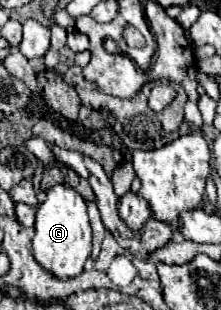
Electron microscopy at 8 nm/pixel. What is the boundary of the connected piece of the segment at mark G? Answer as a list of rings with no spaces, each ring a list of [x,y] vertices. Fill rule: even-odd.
[[[58,183],[46,191],[46,201],[36,209],[36,227],[32,237],[32,251],[36,261],[50,269],[56,277],[76,277],[82,273],[86,259],[90,257],[92,249],[92,229],[86,213],[84,197],[74,191],[70,185]],[[36,243],[36,249],[34,249]]]

